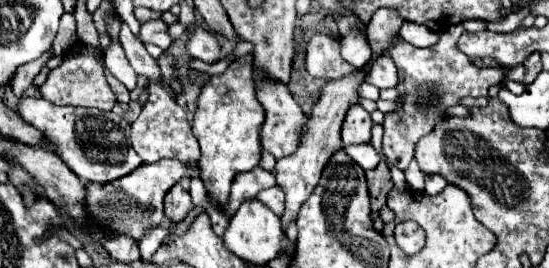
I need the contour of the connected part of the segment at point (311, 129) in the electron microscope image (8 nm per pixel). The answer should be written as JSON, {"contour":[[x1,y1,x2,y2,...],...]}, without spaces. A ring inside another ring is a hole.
{"contour":[[359,70,347,78,341,78,341,80,331,80,323,92,321,92,321,98,317,100,317,104,313,106,311,114,309,114,309,122,307,122,307,132,303,134,301,138,301,146,297,148,295,154,287,156,287,158,281,158,277,160,275,164,275,178,277,178,277,184,283,188,285,192,285,214,281,216,281,224,283,224,283,230,287,230,287,226,291,222,295,222,297,214,299,214,299,208,303,206,303,202,309,200,311,192,315,190,315,186,319,184,319,178,321,178,321,170,325,168,327,160,343,146,341,142,341,122,345,118,345,112,351,104,359,102,359,94,357,94,357,86,363,82,363,76,365,72]]}

